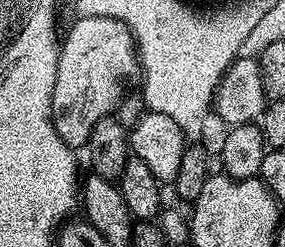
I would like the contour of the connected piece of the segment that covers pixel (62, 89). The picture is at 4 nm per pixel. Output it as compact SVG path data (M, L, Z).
M81 16L80 18L77 18L77 21L70 26L69 33L67 33L66 36L64 33L57 54L57 77L55 78L55 86L53 87L53 130L56 139L60 141L60 143L68 146L68 148L74 150L80 150L80 148L84 149L89 143L94 126L96 126L104 116L116 113L119 103L121 103L127 95L127 89L125 89L125 87L127 87L133 79L138 79L138 76L139 61L137 58L137 42L133 38L133 31L130 30L123 21L116 20L110 16Z

